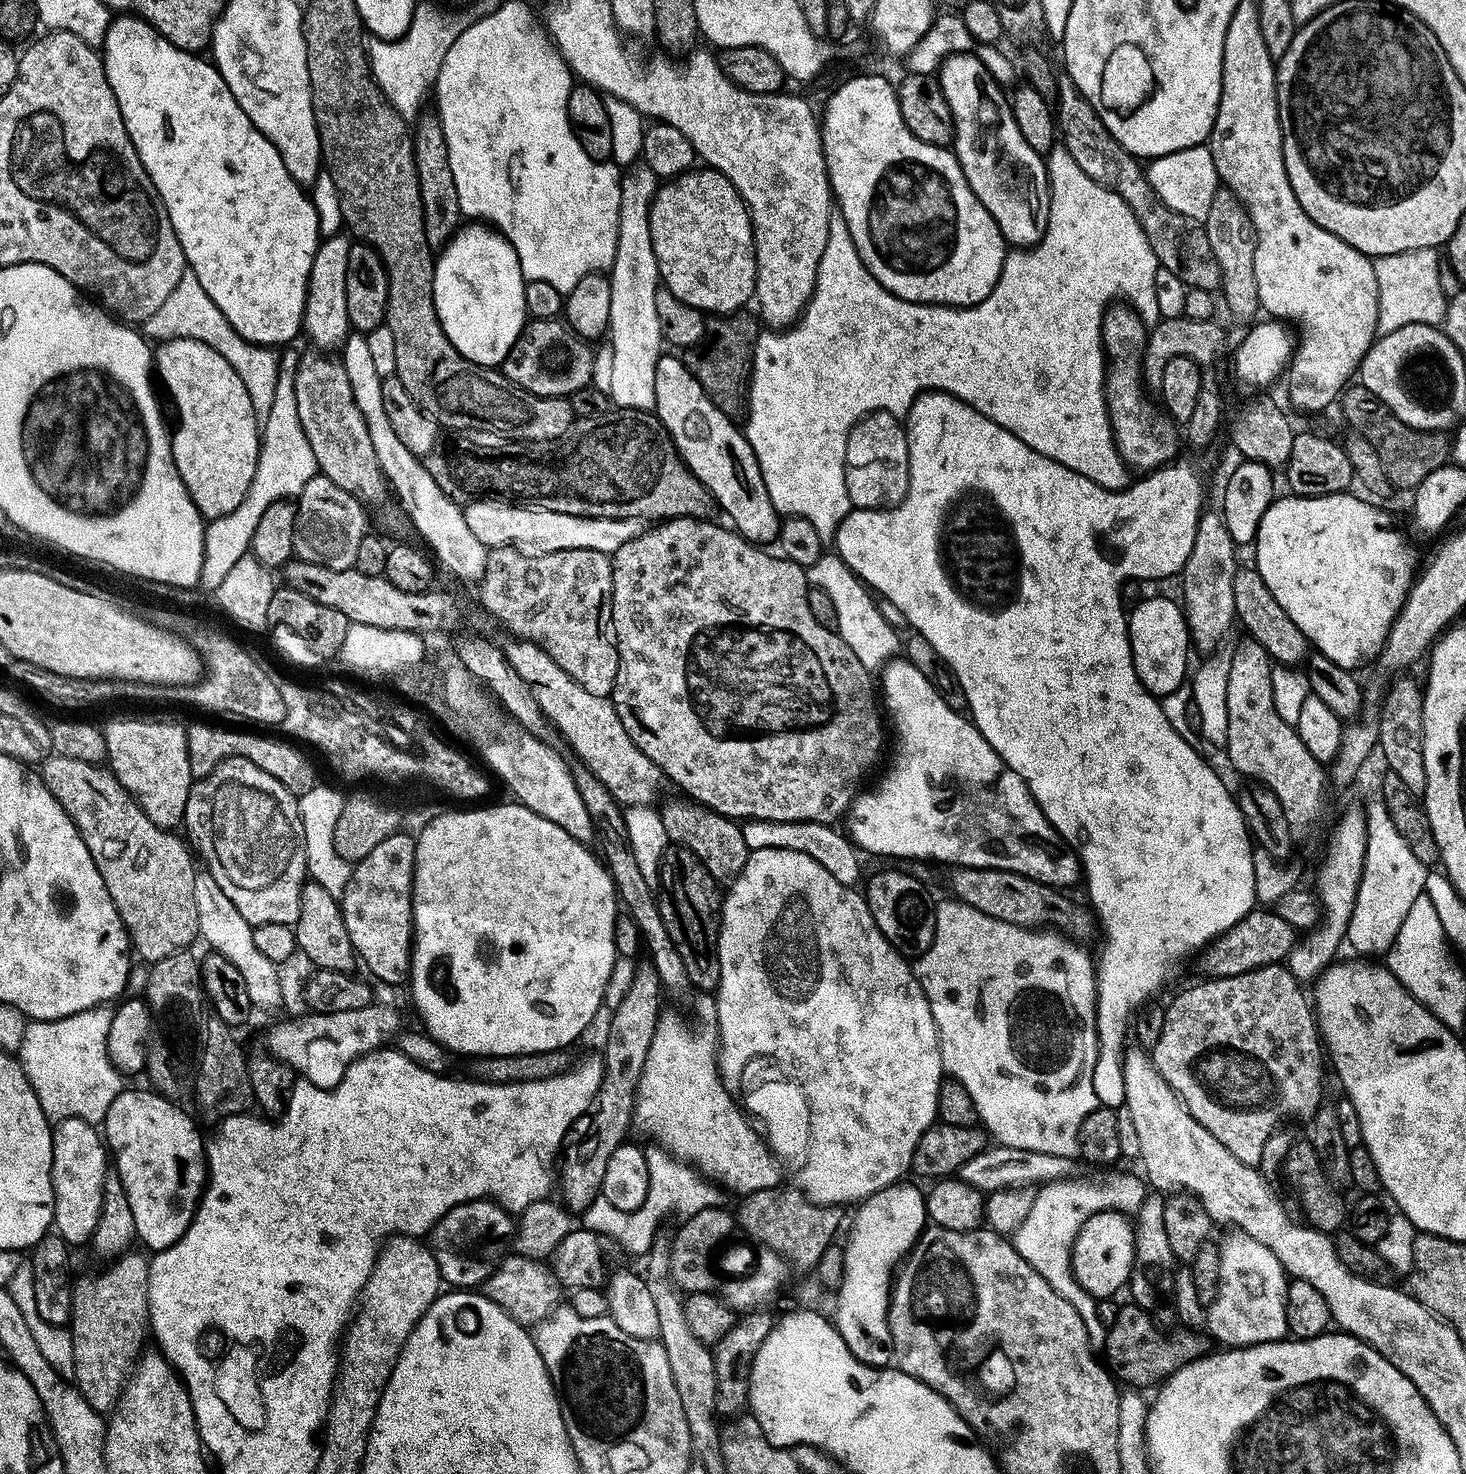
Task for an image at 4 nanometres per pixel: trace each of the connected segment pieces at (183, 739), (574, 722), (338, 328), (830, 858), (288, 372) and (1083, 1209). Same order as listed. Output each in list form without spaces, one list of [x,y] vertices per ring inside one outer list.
[[[118,720],[112,723],[108,728],[105,727],[105,736],[107,738],[107,750],[108,750],[108,764],[116,777],[119,778],[121,786],[123,786],[139,803],[146,816],[156,824],[156,826],[173,831],[183,825],[184,816],[186,812],[186,805],[189,801],[189,794],[194,787],[194,777],[192,775],[192,767],[190,766],[189,750],[188,750],[188,733],[187,729],[181,725],[176,724],[154,724],[152,722],[142,722],[140,720]]]
[[[517,640],[510,642],[504,650],[508,664],[529,686],[538,692],[548,693],[548,700],[540,700],[540,709],[563,741],[570,744],[574,756],[587,765],[623,807],[655,805],[666,785],[666,777],[660,767],[634,745],[611,699],[590,694],[537,644]]]
[[[347,235],[325,239],[316,251],[314,270],[308,283],[308,301],[304,311],[304,332],[320,350],[343,349],[345,340],[353,331],[350,314],[346,310],[346,270],[350,266],[353,241]]]
[[[754,820],[745,823],[743,830],[749,853],[762,850],[790,850],[798,854],[806,854],[810,858],[814,858],[814,862],[818,862],[818,866],[830,870],[830,874],[834,874],[834,878],[838,878],[838,882],[842,882],[842,886],[856,888],[859,885],[861,853],[851,839],[835,827],[811,822],[779,824],[769,820]]]
[[[285,351],[280,356],[280,377],[278,378],[278,398],[274,398],[274,407],[270,418],[265,421],[260,445],[260,461],[250,494],[234,514],[226,518],[211,521],[204,530],[204,561],[199,587],[205,593],[215,594],[222,582],[229,577],[230,570],[252,550],[254,530],[270,506],[280,500],[295,501],[306,490],[306,486],[320,472],[320,467],[310,448],[310,438],[302,428],[302,418],[298,416],[298,386],[296,375],[300,369],[301,353]]]
[[[1108,1176],[1105,1180],[1082,1179],[1062,1180],[1045,1185],[1037,1193],[1030,1216],[1014,1235],[1018,1254],[1022,1254],[1022,1258],[1026,1258],[1026,1262],[1030,1262],[1030,1266],[1034,1266],[1034,1270],[1038,1270],[1038,1274],[1042,1274],[1042,1278],[1046,1278],[1046,1282],[1050,1282],[1050,1286],[1054,1286],[1054,1290],[1058,1290],[1058,1294],[1062,1294],[1062,1298],[1067,1300],[1072,1300],[1074,1296],[1073,1285],[1070,1283],[1070,1242],[1075,1241],[1080,1231],[1086,1226],[1086,1222],[1090,1222],[1090,1218],[1103,1212],[1120,1212],[1123,1216],[1135,1217],[1142,1210],[1143,1203],[1146,1202],[1150,1193],[1149,1185],[1141,1177],[1141,1181],[1136,1176]]]

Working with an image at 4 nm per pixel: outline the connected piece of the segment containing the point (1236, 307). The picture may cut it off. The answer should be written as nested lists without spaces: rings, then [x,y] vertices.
[[[1222,190],[1214,198],[1214,206],[1210,206],[1210,214],[1206,218],[1210,247],[1218,258],[1218,266],[1222,266],[1222,300],[1236,316],[1261,315],[1258,298],[1258,274],[1254,274],[1254,258],[1256,257],[1256,228],[1248,209],[1244,207],[1235,192]]]

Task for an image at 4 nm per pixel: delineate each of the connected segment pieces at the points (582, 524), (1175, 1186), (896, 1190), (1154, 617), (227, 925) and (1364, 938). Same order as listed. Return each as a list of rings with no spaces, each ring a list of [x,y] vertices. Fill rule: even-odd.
[[[478,500],[464,508],[464,517],[474,530],[474,538],[488,549],[514,548],[534,556],[558,554],[566,550],[594,550],[598,554],[615,556],[626,542],[638,538],[646,530],[642,520],[591,520],[570,514],[554,514],[541,508],[525,508],[505,504],[503,500]]]
[[[1132,1046],[1124,1053],[1124,1103],[1126,1113],[1134,1118],[1135,1129],[1138,1130],[1142,1150],[1139,1159],[1144,1162],[1148,1171],[1146,1180],[1157,1193],[1175,1194],[1190,1192],[1204,1203],[1206,1210],[1212,1215],[1217,1225],[1232,1224],[1233,1229],[1250,1234],[1262,1246],[1274,1250],[1274,1254],[1284,1263],[1284,1270],[1289,1277],[1305,1280],[1319,1288],[1364,1288],[1366,1278],[1352,1273],[1336,1253],[1336,1245],[1331,1235],[1324,1235],[1309,1226],[1301,1226],[1290,1220],[1283,1209],[1281,1193],[1272,1192],[1273,1185],[1255,1168],[1243,1165],[1238,1158],[1222,1146],[1206,1126],[1202,1126],[1190,1114],[1190,1110],[1181,1100],[1180,1095],[1160,1076],[1160,1071],[1152,1061],[1151,1055],[1144,1048]]]
[[[909,1182],[874,1194],[859,1205],[848,1249],[844,1252],[844,1281],[840,1284],[840,1305],[834,1323],[846,1346],[858,1362],[871,1368],[887,1368],[894,1360],[891,1326],[894,1277],[929,1227],[928,1197]]]
[[[1164,596],[1145,598],[1137,608],[1131,609],[1128,633],[1132,643],[1134,666],[1142,686],[1157,698],[1175,693],[1188,676],[1188,650],[1193,647],[1185,610],[1179,603],[1167,600]]]
[[[200,874],[196,877],[194,895],[198,904],[198,926],[199,935],[202,940],[209,944],[213,953],[220,953],[237,968],[246,980],[246,987],[249,990],[250,1002],[253,1009],[264,1012],[272,1012],[284,1004],[284,984],[280,981],[281,969],[262,950],[258,950],[254,943],[254,929],[242,914],[238,914],[238,906],[222,894],[222,886],[214,882],[214,878],[207,874]]]
[[[1382,802],[1367,805],[1368,817],[1368,849],[1366,850],[1366,866],[1362,874],[1362,886],[1358,890],[1358,902],[1354,906],[1354,914],[1350,918],[1347,943],[1357,957],[1384,958],[1392,951],[1394,942],[1398,942],[1398,934],[1402,934],[1402,922],[1406,922],[1406,914],[1414,907],[1414,902],[1425,895],[1428,884],[1429,869],[1414,858],[1410,846],[1398,834],[1398,826],[1394,826],[1394,818],[1390,818],[1390,810]]]

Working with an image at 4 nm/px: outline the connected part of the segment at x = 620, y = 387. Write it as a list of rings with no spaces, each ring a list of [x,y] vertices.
[[[637,162],[622,176],[622,210],[618,254],[610,273],[610,337],[614,358],[614,379],[610,382],[611,403],[625,412],[655,412],[658,398],[658,362],[665,355],[666,341],[662,322],[658,322],[656,296],[662,290],[660,263],[654,254],[650,234],[652,204],[662,187],[658,174],[645,162]]]

